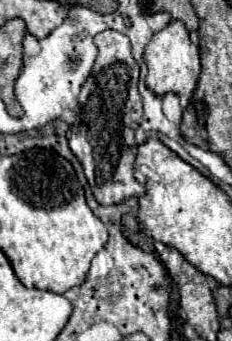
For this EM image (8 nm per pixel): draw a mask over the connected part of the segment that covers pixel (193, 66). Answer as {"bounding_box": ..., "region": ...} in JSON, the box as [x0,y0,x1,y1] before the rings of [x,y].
{"bounding_box":[143,21,199,107],"region":[[[171,21],[165,29],[161,29],[159,33],[153,33],[151,41],[145,47],[143,59],[149,67],[149,75],[145,79],[147,87],[157,95],[169,93],[169,91],[177,93],[181,99],[181,105],[185,107],[193,95],[197,77],[199,77],[199,47],[191,43],[185,23]]]}

